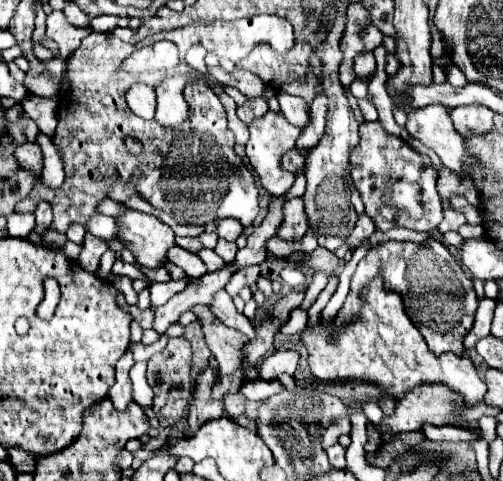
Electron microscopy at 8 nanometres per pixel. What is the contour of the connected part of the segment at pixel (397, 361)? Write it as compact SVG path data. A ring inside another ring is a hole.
M375 278L365 290L365 306L353 318L349 326L337 334L337 344L333 344L333 328L317 326L313 332L303 330L299 336L309 350L309 368L319 380L365 380L377 384L383 398L399 400L405 392L419 384L447 384L455 394L463 398L463 406L471 408L485 396L485 382L475 370L471 358L455 356L451 352L435 356L429 352L421 332L413 326L405 314L401 296L387 292L383 280Z

